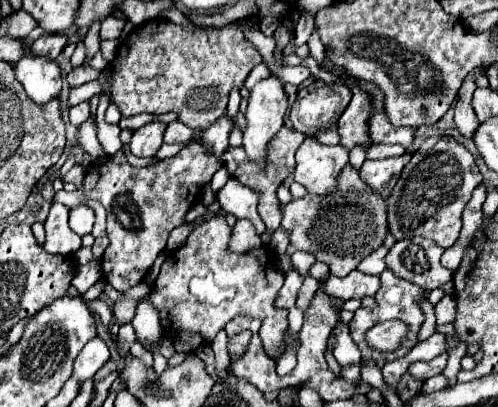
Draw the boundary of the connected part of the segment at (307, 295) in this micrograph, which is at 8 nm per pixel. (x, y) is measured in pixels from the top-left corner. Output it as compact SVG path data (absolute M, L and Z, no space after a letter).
M311 276L306 277L299 290L296 307L302 311L306 311L318 289L319 281Z

